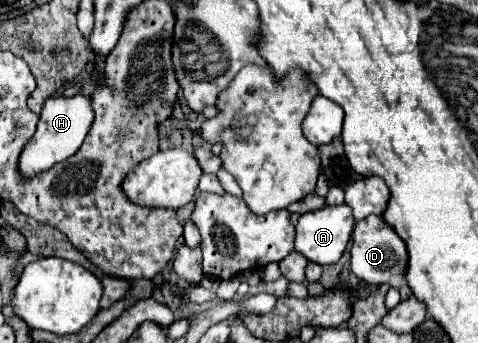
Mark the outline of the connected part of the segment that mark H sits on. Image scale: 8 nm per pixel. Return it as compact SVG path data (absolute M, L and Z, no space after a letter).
M75 94L71 98L67 96L51 96L49 100L45 100L41 116L39 116L39 124L37 124L37 132L33 134L33 138L29 140L29 144L23 148L21 152L21 160L19 160L19 170L23 176L35 176L37 172L43 172L45 168L51 168L57 162L67 160L69 156L73 156L79 146L83 144L91 124L93 124L93 108L89 104L89 96L83 94Z

